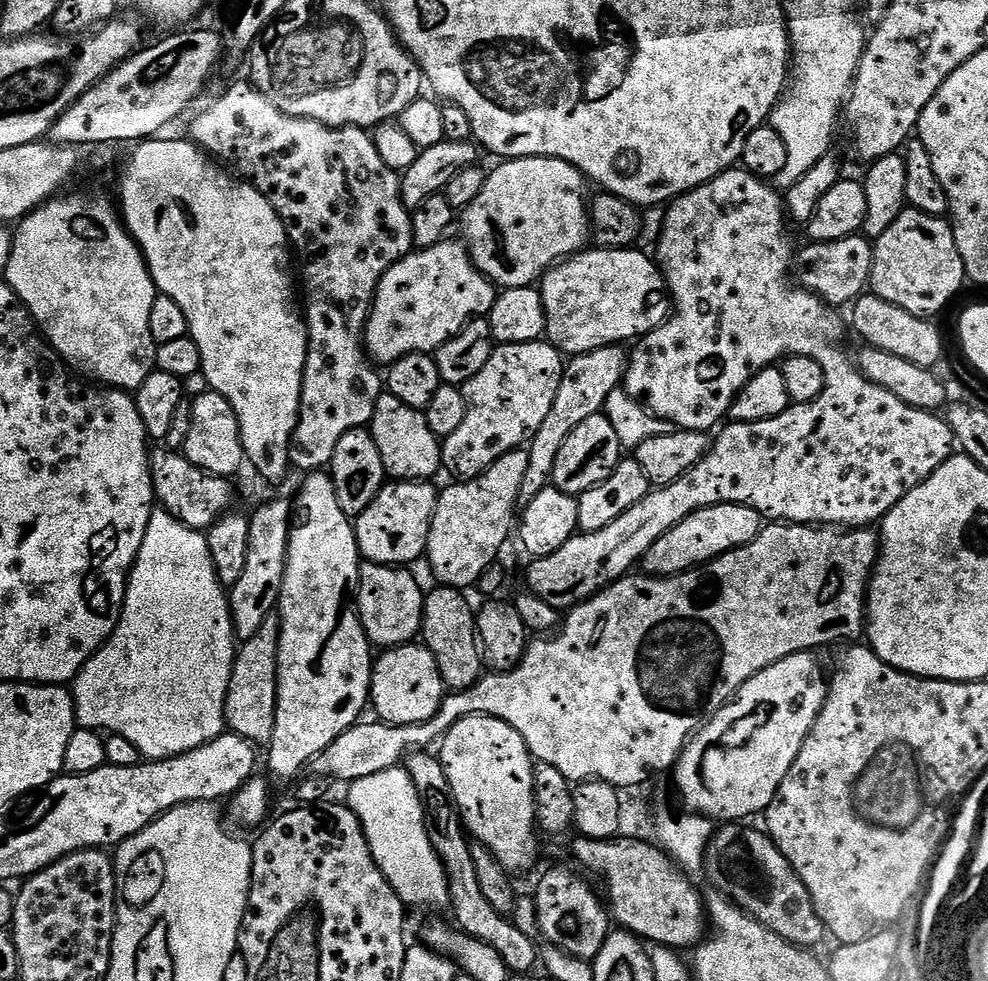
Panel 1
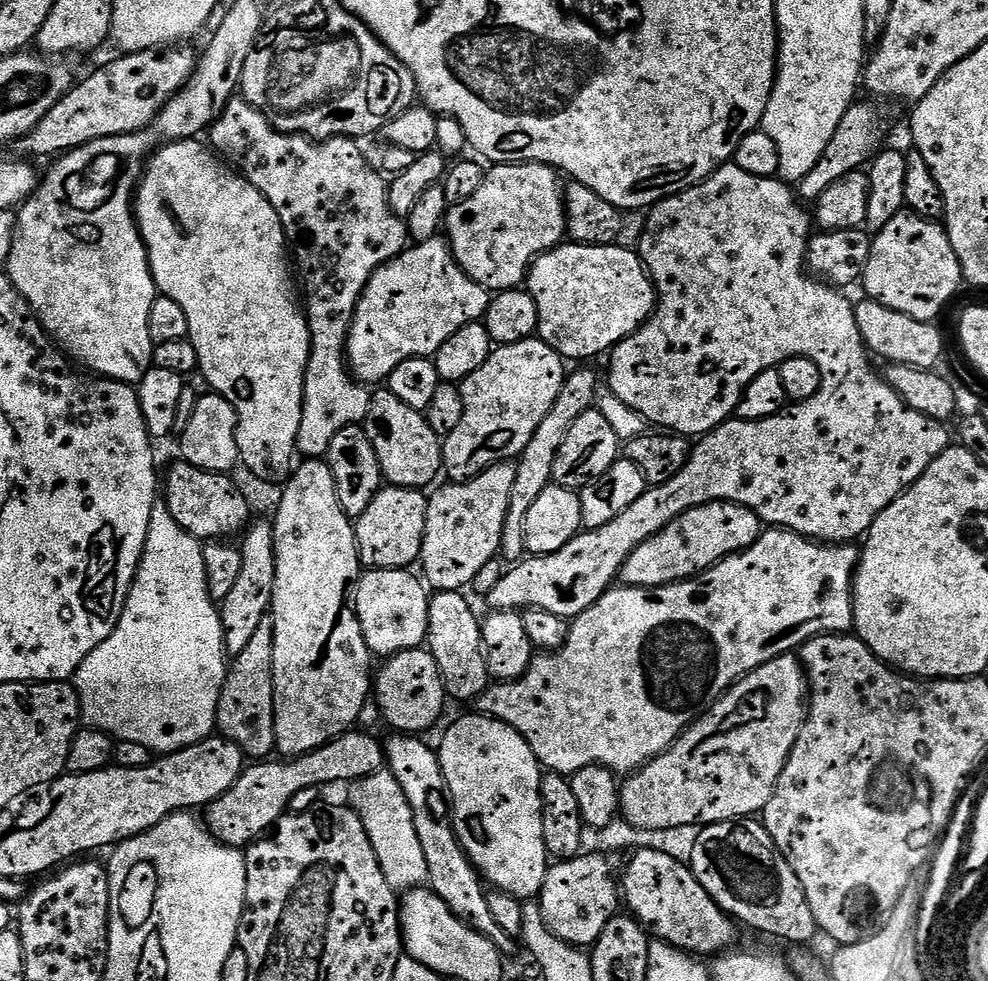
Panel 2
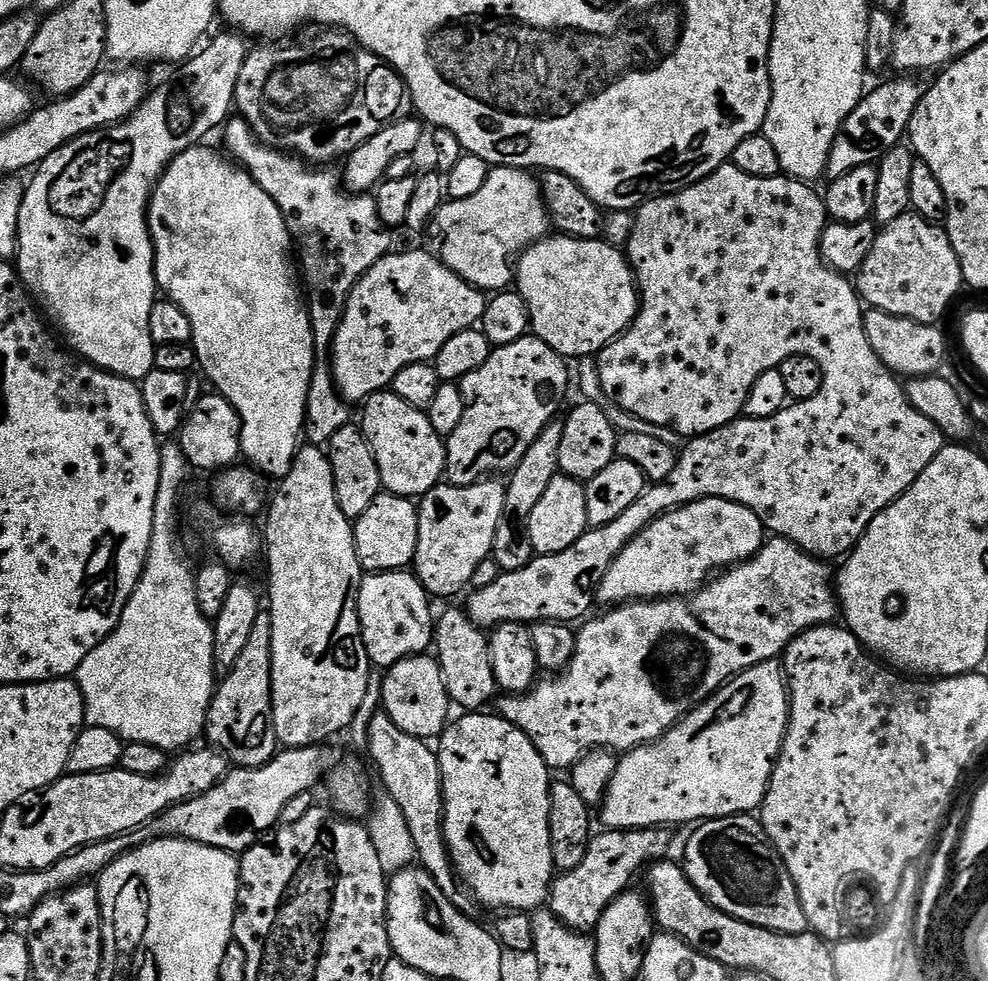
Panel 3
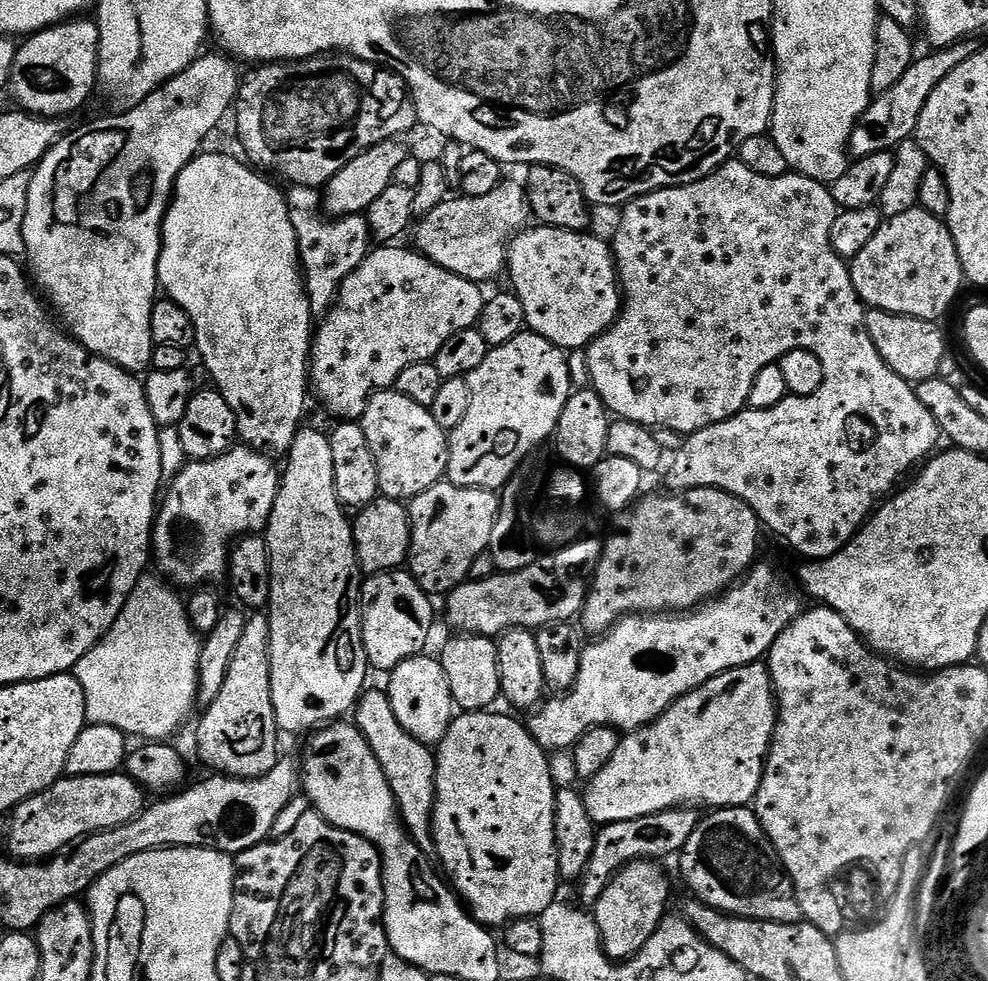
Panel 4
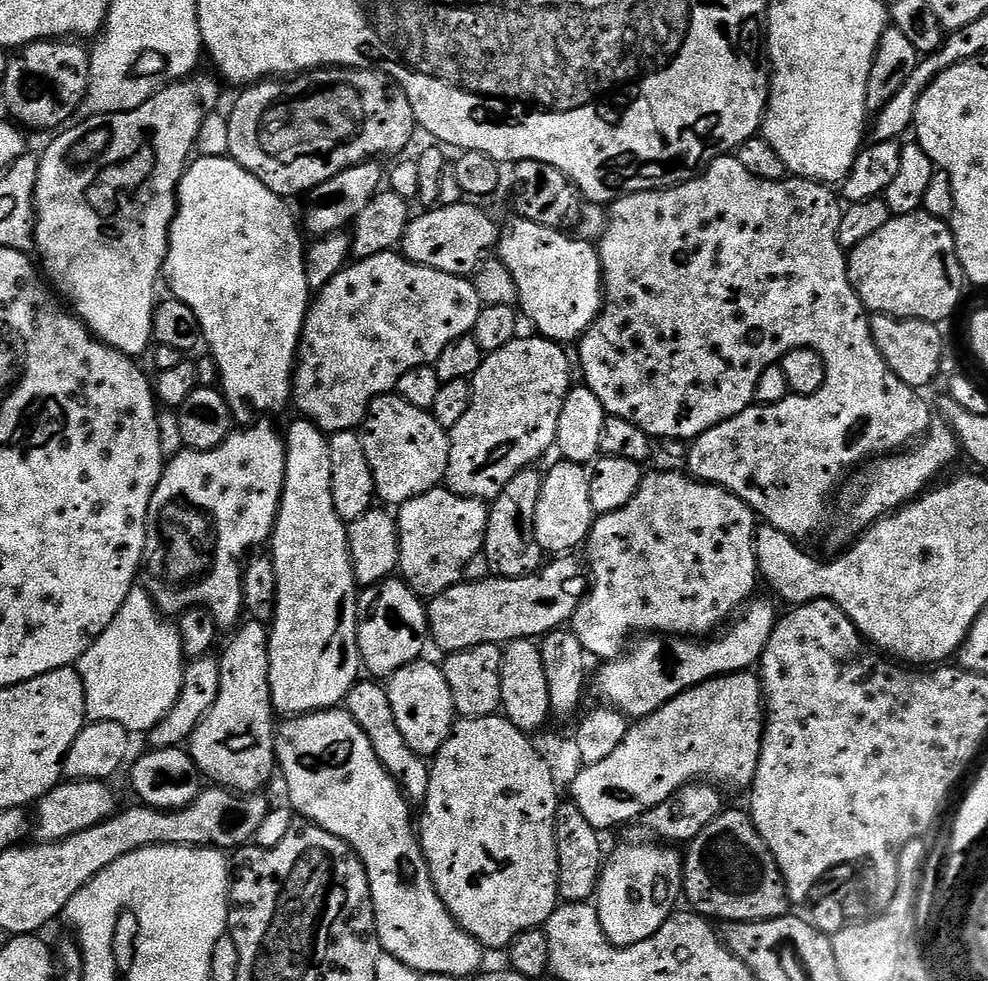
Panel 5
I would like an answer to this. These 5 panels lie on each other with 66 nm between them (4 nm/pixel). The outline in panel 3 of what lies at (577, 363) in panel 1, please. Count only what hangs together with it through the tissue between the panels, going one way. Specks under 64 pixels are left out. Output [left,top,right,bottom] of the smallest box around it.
[491,422,563,572]

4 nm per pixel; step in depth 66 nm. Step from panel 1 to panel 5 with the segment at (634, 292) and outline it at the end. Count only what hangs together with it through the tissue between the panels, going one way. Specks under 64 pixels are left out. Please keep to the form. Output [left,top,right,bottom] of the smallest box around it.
[497,217,603,344]

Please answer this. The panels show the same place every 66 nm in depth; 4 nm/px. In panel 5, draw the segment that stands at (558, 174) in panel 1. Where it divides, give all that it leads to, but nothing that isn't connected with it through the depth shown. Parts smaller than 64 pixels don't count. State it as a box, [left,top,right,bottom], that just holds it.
[398,203,498,277]

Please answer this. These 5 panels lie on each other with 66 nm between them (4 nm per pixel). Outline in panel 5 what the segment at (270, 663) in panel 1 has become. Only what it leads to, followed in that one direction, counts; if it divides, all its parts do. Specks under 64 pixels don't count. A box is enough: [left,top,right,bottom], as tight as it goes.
[190,619,278,794]

